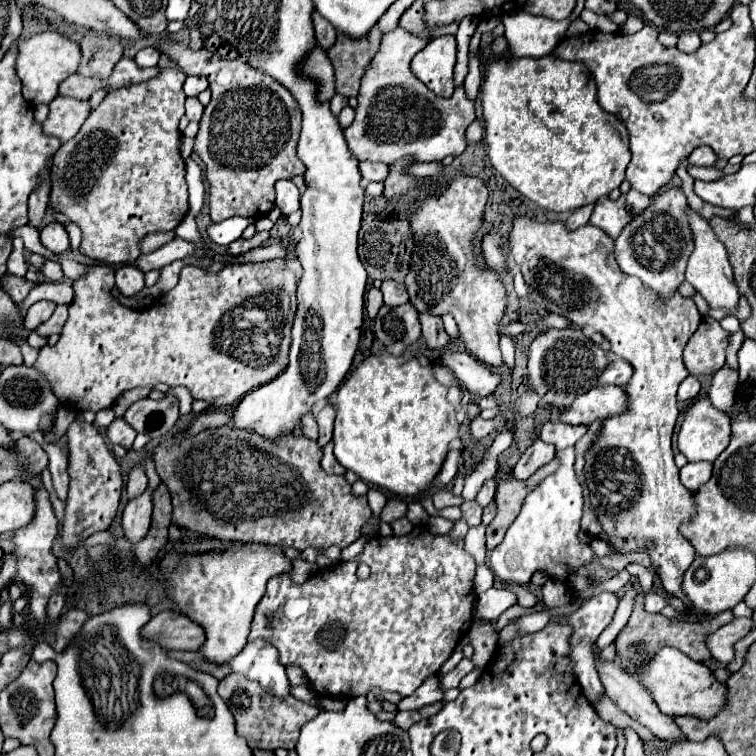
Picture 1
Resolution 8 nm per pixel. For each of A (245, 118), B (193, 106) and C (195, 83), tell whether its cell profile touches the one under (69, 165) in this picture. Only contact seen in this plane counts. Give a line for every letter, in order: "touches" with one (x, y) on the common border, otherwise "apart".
A: touches (179, 69)
B: touches (184, 105)
C: touches (183, 88)

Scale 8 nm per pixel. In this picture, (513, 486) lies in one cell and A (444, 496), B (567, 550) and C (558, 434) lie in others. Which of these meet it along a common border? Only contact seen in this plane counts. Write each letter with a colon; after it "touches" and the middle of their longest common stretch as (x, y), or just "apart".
A: apart
B: touches (513, 522)
C: apart

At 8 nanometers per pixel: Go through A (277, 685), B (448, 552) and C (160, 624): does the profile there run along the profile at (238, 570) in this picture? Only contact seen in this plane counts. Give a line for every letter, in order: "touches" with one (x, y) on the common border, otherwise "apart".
A: touches (237, 654)
B: touches (259, 601)
C: touches (195, 623)

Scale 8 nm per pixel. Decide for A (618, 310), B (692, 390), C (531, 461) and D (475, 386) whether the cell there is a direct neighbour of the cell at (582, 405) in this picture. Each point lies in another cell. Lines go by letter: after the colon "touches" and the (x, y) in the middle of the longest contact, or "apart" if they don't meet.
A: touches (625, 410)
B: apart
C: apart
D: apart

